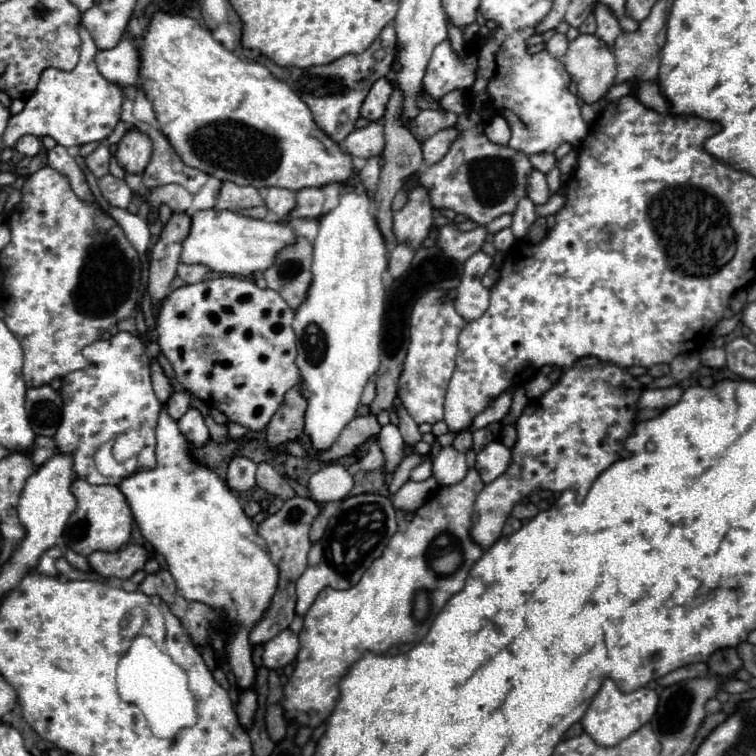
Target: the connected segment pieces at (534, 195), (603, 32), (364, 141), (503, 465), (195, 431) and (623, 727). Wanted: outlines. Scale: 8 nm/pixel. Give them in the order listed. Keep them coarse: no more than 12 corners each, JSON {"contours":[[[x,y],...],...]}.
{"contours":[[[533,171],[527,185],[527,197],[535,205],[549,201],[551,191],[545,175]],[[597,3],[597,37],[615,43],[619,19],[605,3]],[[371,121],[343,139],[353,157],[377,157],[383,151],[383,125]],[[493,441],[477,453],[475,469],[485,483],[505,473],[511,451]],[[191,407],[179,429],[201,447],[209,441],[209,429],[199,409]],[[611,679],[583,715],[585,733],[613,747],[655,715],[659,697]]]}

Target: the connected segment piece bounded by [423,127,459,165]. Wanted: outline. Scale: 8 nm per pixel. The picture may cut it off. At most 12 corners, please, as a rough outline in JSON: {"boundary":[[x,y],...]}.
{"boundary":[[443,129],[423,143],[425,165],[441,161],[459,137],[459,129]]}

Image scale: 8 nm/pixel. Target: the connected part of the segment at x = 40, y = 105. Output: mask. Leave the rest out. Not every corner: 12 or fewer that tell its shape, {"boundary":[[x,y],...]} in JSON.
{"boundary":[[79,27],[75,69],[47,67],[3,147],[53,137],[101,141],[119,123],[123,89],[95,65]]}

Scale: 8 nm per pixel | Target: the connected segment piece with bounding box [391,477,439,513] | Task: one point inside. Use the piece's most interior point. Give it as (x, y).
(412, 495)

